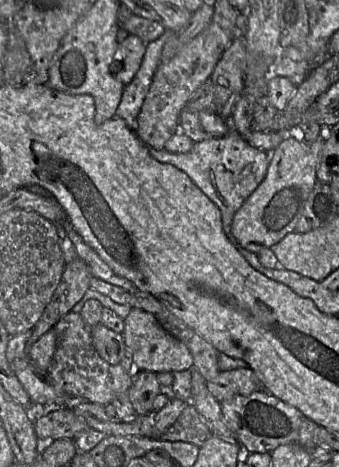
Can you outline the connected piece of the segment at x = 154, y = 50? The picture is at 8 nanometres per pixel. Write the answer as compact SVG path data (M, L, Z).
M165 30L158 39L147 43L140 69L133 80L123 89L116 115L122 118L134 132L137 129L137 118L149 92L153 76L161 64L163 47L173 33L173 31Z

